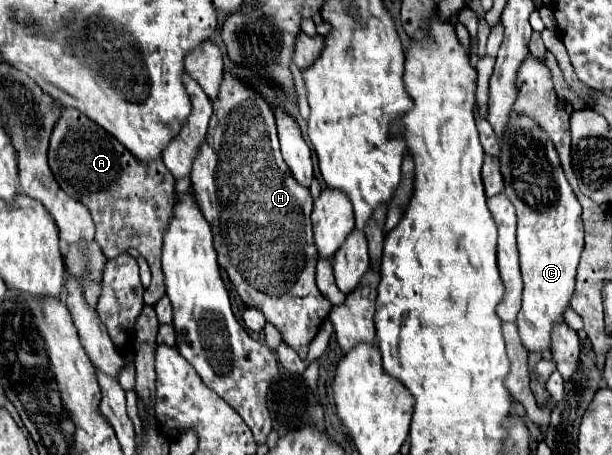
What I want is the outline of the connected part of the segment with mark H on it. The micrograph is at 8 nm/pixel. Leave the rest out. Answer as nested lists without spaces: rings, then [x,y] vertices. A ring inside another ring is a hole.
[[[225,70],[219,94],[211,104],[213,116],[205,144],[199,146],[195,156],[197,160],[193,160],[191,188],[203,216],[211,224],[219,266],[227,272],[245,306],[259,308],[267,322],[281,332],[283,342],[287,342],[301,358],[307,358],[309,344],[317,336],[319,326],[331,308],[331,302],[315,286],[317,248],[311,230],[313,198],[309,188],[301,186],[293,178],[291,170],[281,158],[273,110],[255,88],[251,88],[239,74]]]

